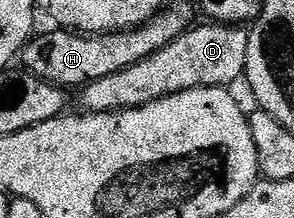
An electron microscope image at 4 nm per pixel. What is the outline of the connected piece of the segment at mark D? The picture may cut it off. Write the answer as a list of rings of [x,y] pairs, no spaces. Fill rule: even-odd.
[[[240,25],[193,26],[182,37],[170,41],[166,49],[158,49],[146,61],[122,69],[122,73],[110,73],[102,81],[89,83],[79,92],[80,103],[85,112],[125,111],[182,93],[195,87],[231,88],[236,78],[241,78],[246,69],[248,31]]]

